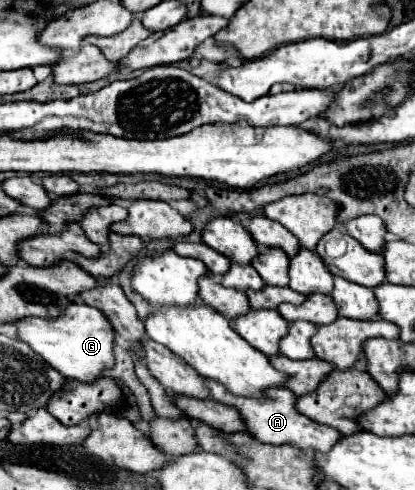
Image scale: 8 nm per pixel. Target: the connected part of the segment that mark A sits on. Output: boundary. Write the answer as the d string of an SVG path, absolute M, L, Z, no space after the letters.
M207 380L207 386L211 390L211 398L215 398L223 404L235 406L243 414L243 420L247 422L247 428L251 430L249 434L253 438L261 440L261 442L267 442L267 444L293 444L293 446L303 448L303 450L323 452L323 450L331 450L331 446L335 446L335 442L339 442L339 438L343 438L343 434L339 430L335 430L331 426L325 426L325 424L317 424L311 418L299 414L297 408L295 408L297 396L287 388L267 390L267 400L261 402L257 398L233 396L219 382L213 382L213 380Z

